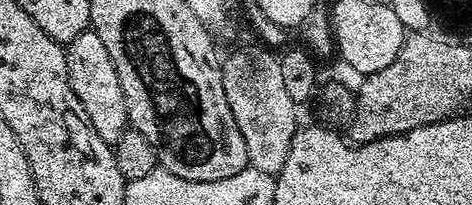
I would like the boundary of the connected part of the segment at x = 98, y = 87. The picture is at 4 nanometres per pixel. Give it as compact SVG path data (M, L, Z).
M93 28L80 32L76 40L65 47L68 64L68 80L72 92L76 92L76 100L84 104L84 112L88 112L88 120L92 120L92 128L96 128L96 136L108 143L115 143L124 136L130 126L128 104L124 100L124 88L120 88L120 76L116 76L116 64L112 56L108 56L108 48L104 48L104 40L96 36Z

